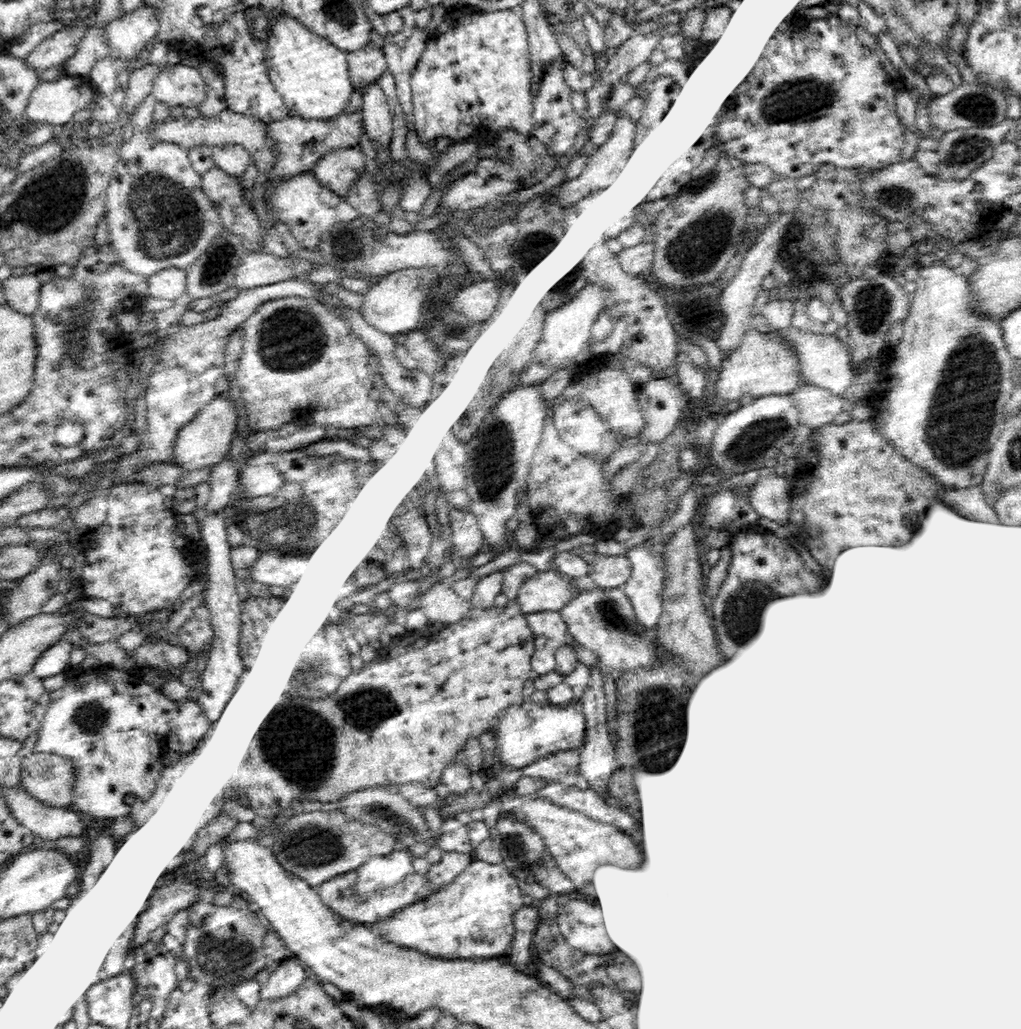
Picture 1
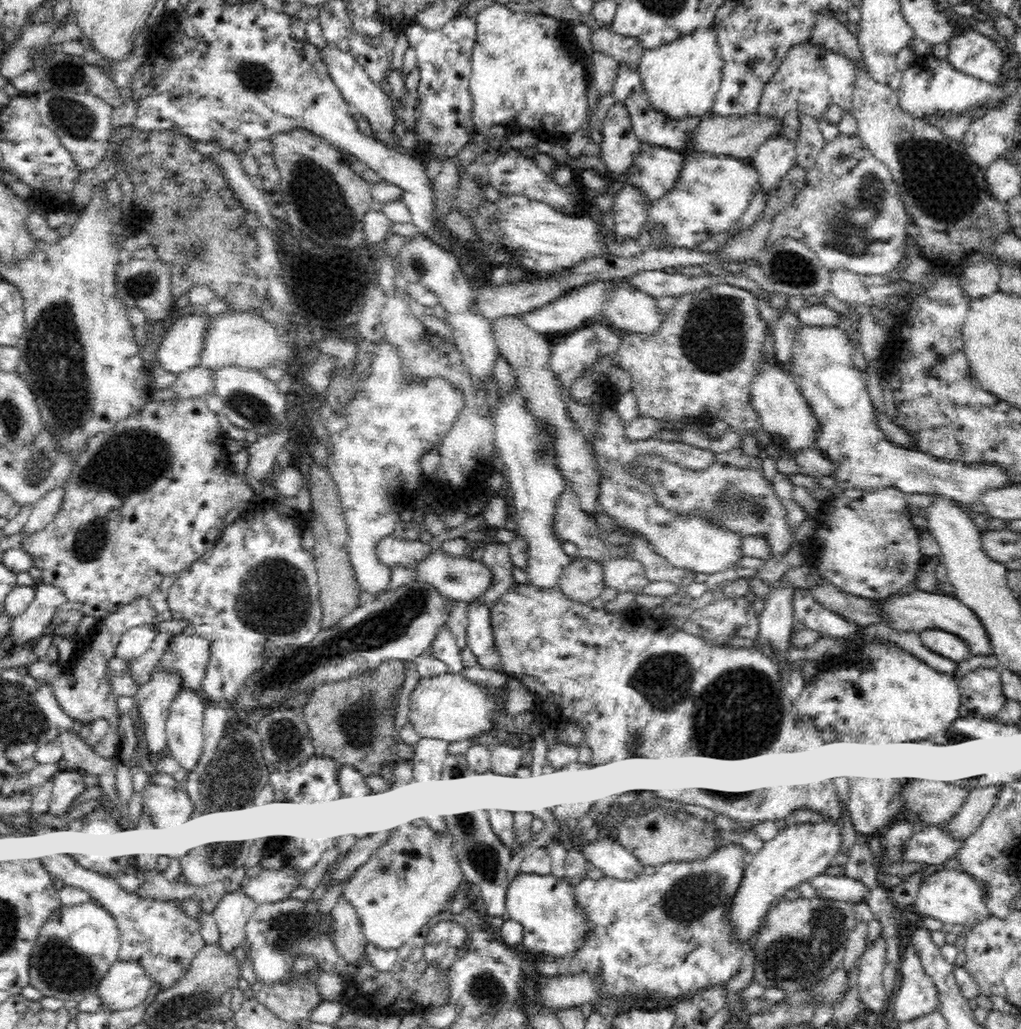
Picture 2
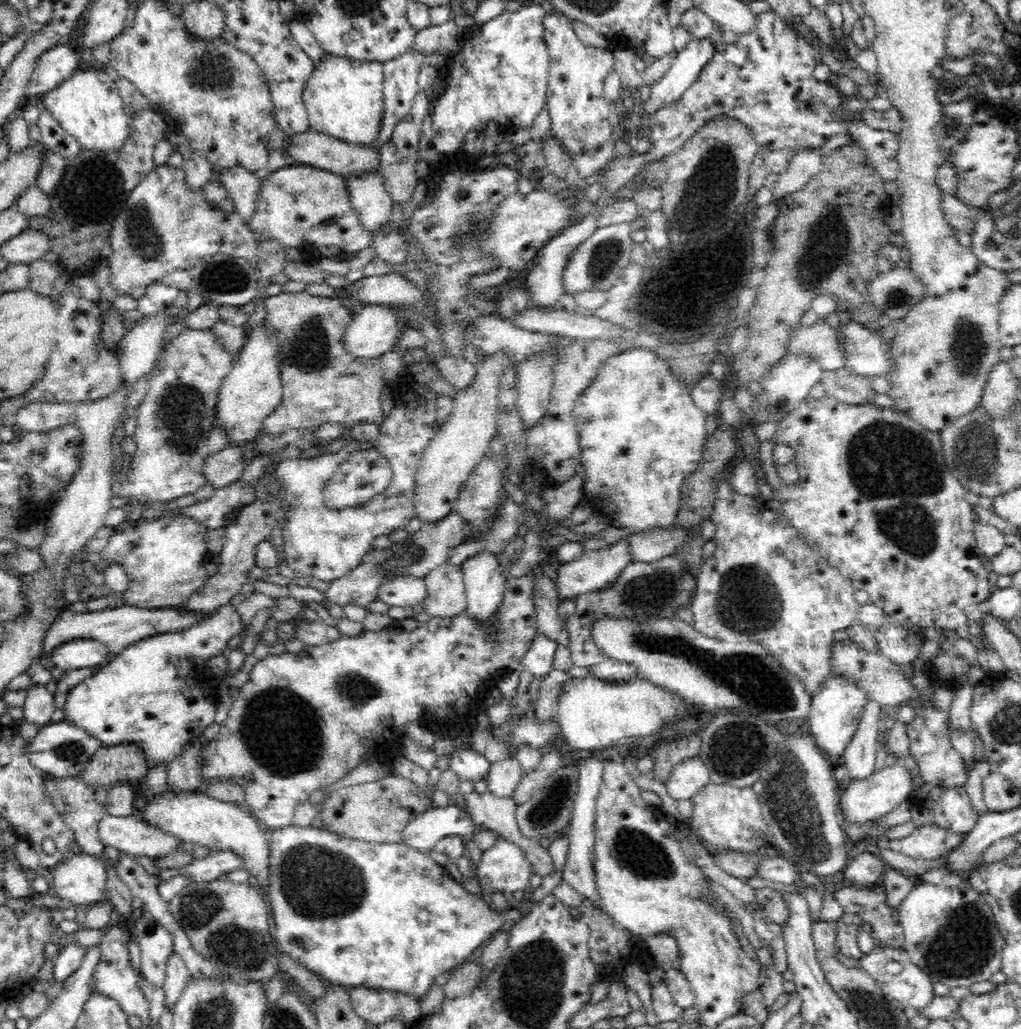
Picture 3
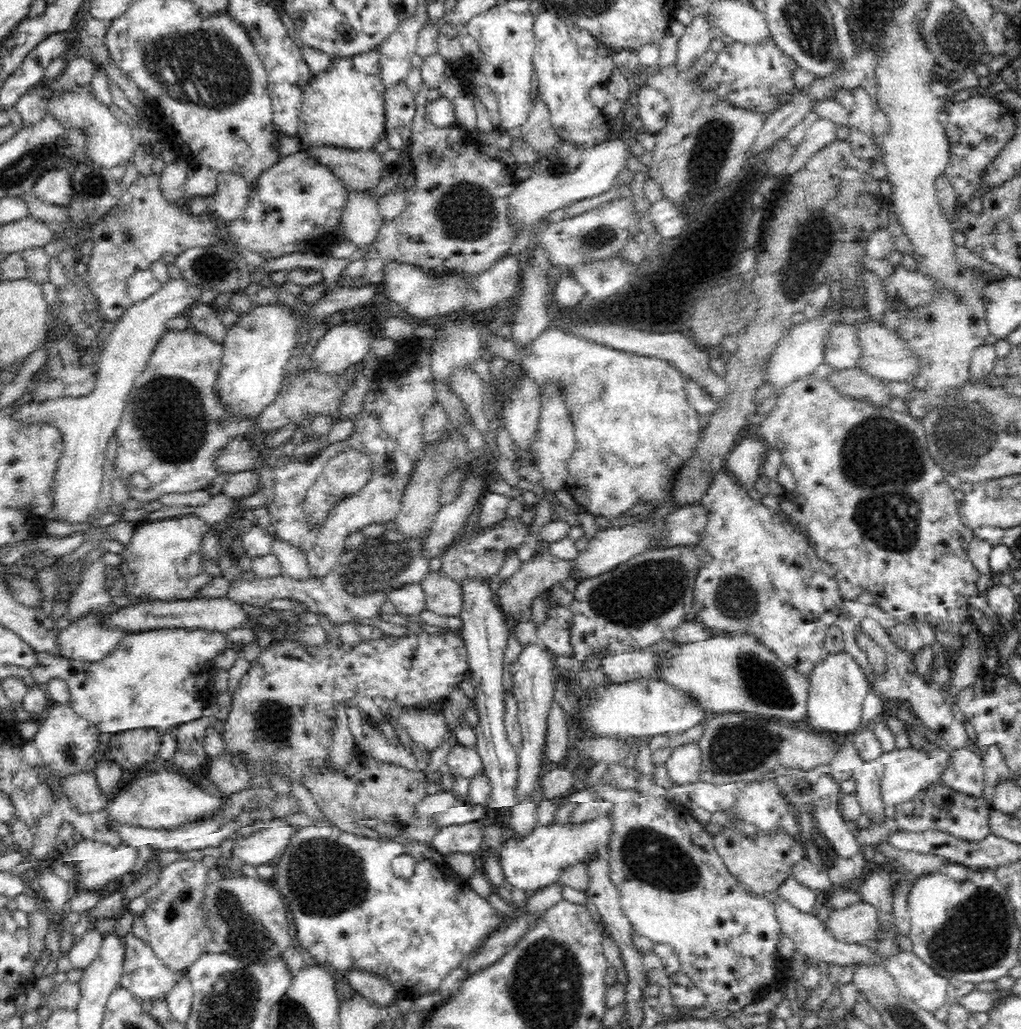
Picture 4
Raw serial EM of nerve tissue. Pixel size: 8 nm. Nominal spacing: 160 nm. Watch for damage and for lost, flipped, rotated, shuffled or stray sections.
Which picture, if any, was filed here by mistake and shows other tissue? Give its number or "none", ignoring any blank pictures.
none

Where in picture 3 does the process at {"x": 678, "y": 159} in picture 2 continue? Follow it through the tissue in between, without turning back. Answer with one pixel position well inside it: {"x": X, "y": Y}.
{"x": 373, "y": 207}

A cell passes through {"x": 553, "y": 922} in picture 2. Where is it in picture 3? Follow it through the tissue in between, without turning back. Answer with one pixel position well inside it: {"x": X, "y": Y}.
{"x": 505, "y": 868}

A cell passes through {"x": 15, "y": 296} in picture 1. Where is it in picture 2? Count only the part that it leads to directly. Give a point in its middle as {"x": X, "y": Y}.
{"x": 981, "y": 279}

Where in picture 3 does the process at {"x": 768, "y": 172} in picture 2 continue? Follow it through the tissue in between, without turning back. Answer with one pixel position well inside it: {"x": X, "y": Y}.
{"x": 243, "y": 186}

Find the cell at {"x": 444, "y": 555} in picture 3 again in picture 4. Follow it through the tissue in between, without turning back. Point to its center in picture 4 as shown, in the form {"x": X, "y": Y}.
{"x": 354, "y": 590}

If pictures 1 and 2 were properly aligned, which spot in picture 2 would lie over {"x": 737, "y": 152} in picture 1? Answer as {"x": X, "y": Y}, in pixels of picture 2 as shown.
{"x": 296, "y": 129}

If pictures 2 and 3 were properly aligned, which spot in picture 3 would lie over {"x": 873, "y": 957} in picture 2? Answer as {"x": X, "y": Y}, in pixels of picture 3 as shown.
{"x": 148, "y": 947}

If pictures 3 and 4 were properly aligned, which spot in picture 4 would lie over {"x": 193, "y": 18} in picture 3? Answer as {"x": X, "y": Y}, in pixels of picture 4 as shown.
{"x": 183, "y": 19}

